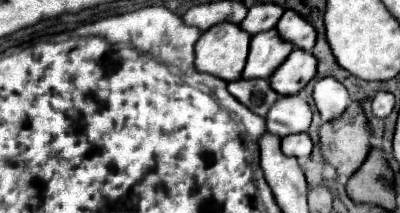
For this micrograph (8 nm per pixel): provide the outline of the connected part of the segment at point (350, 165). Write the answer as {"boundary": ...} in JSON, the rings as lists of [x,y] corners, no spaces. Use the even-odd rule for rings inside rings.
{"boundary":[[[352,102],[342,116],[338,116],[336,120],[330,120],[326,122],[322,128],[320,128],[320,146],[322,146],[322,154],[324,154],[324,160],[328,164],[332,164],[336,168],[338,174],[344,174],[344,176],[352,176],[360,164],[366,160],[368,156],[368,148],[370,148],[370,132],[368,132],[368,122],[366,122],[366,116],[360,108],[358,102]]]}

